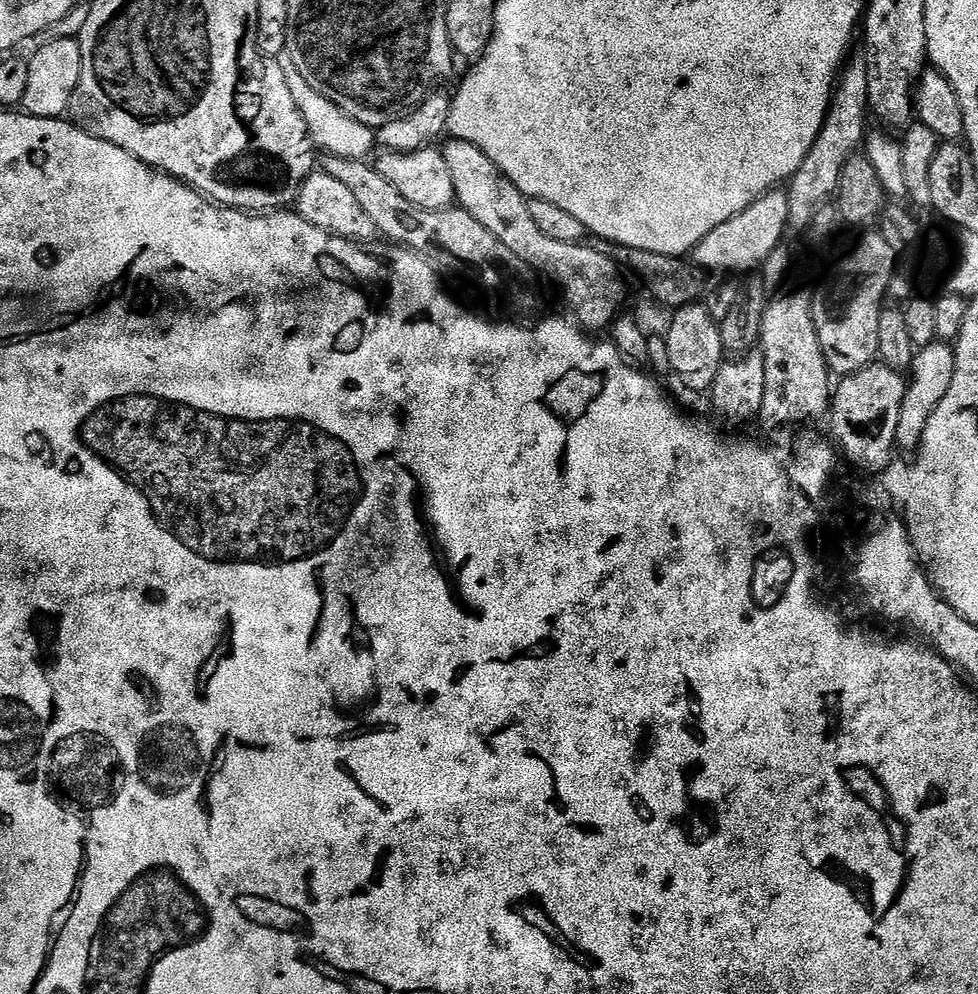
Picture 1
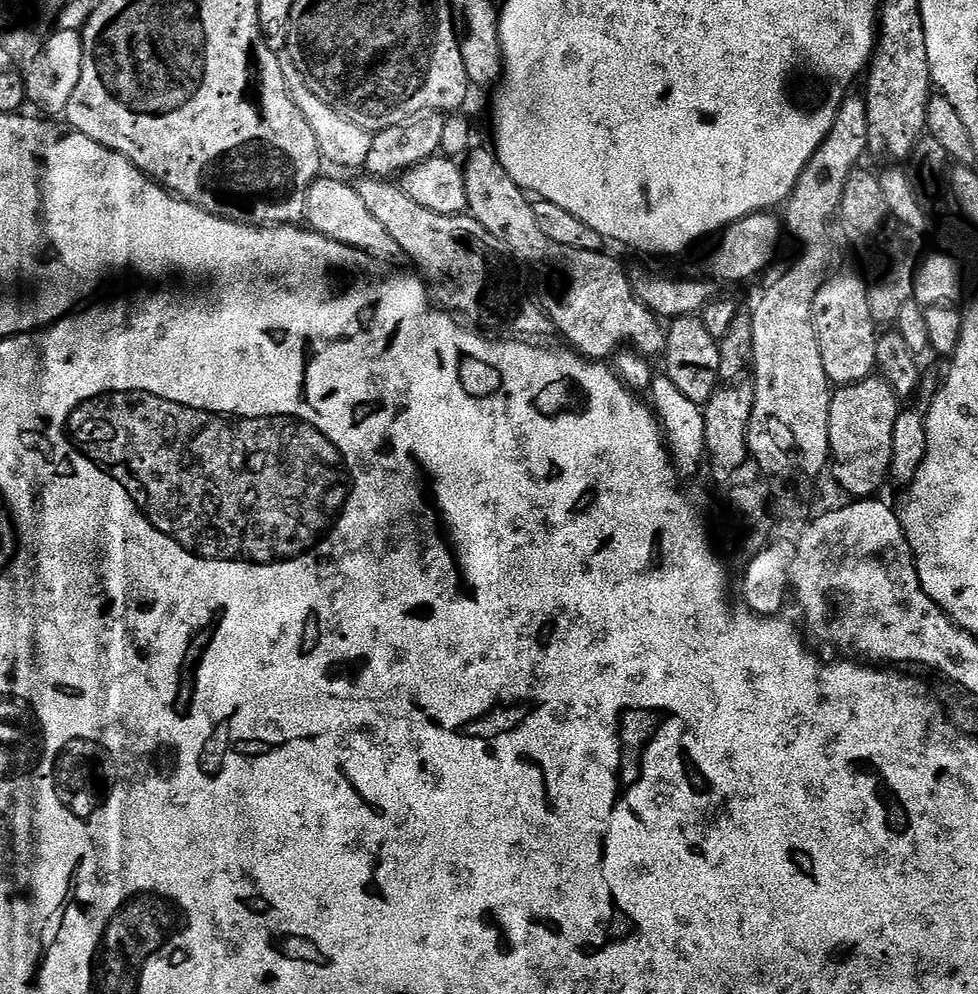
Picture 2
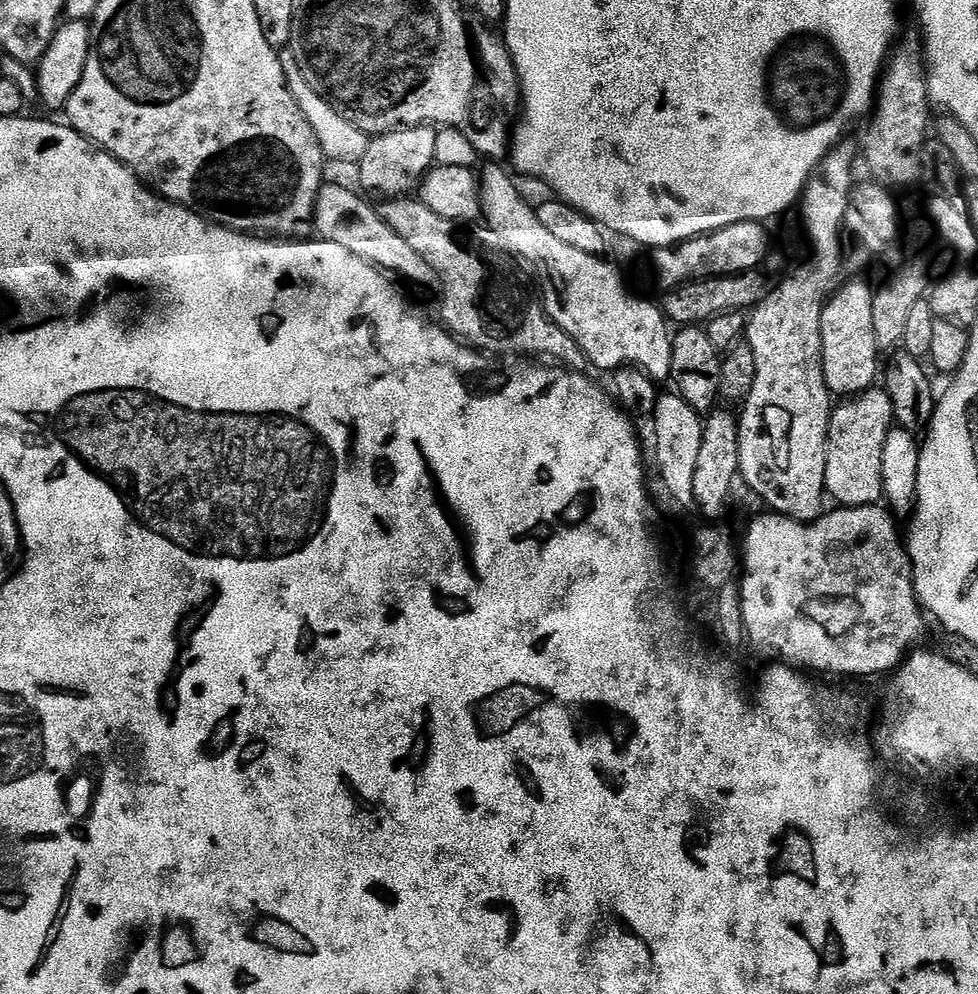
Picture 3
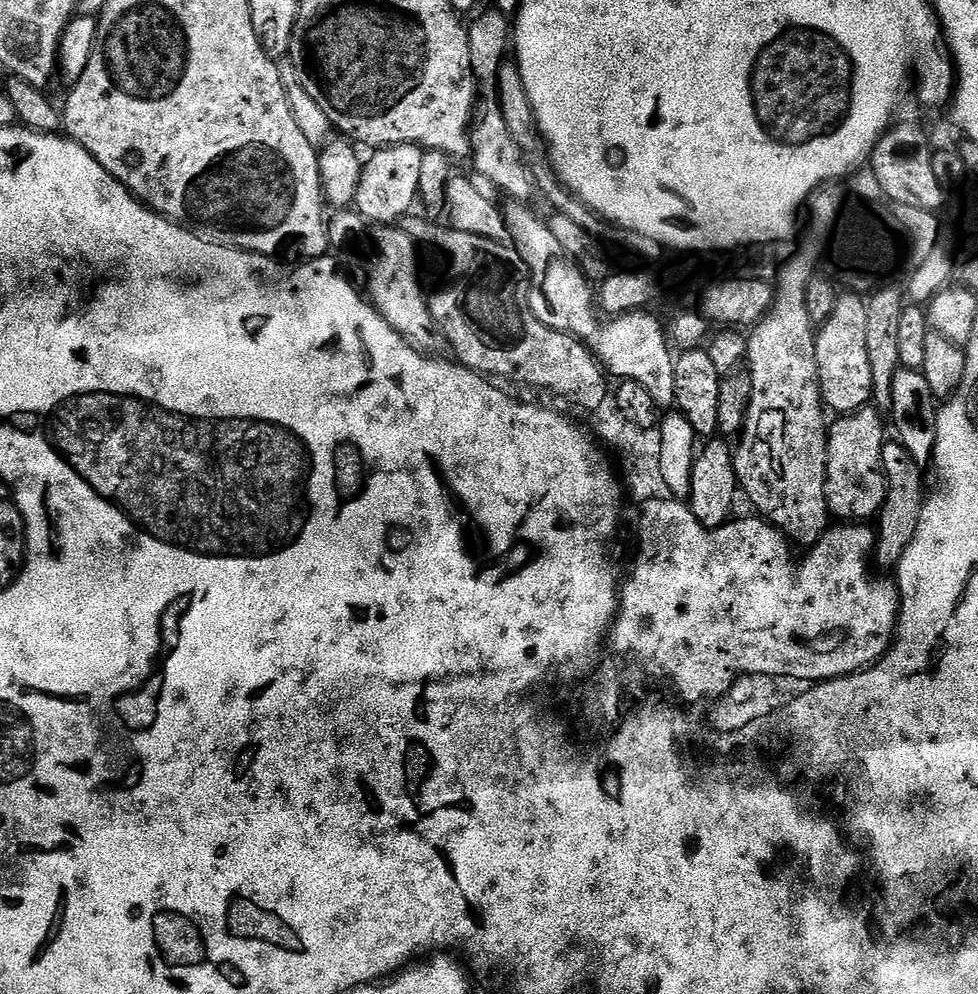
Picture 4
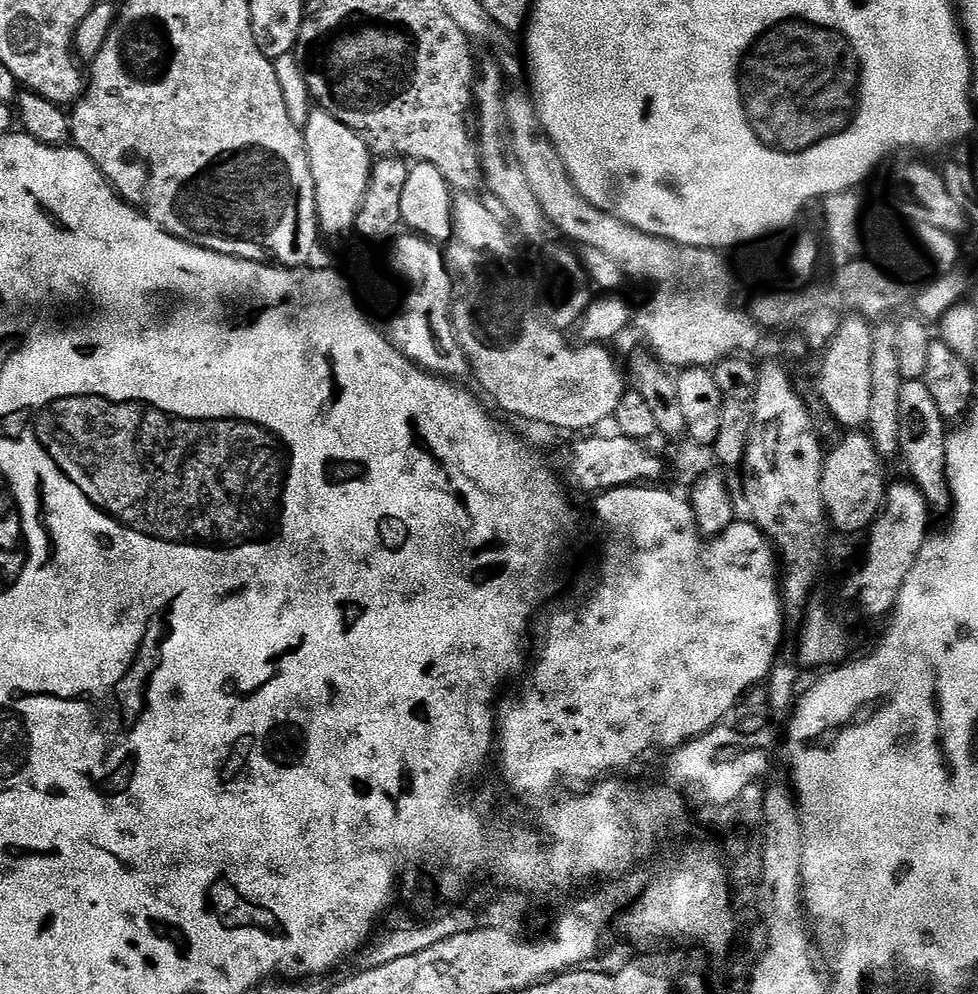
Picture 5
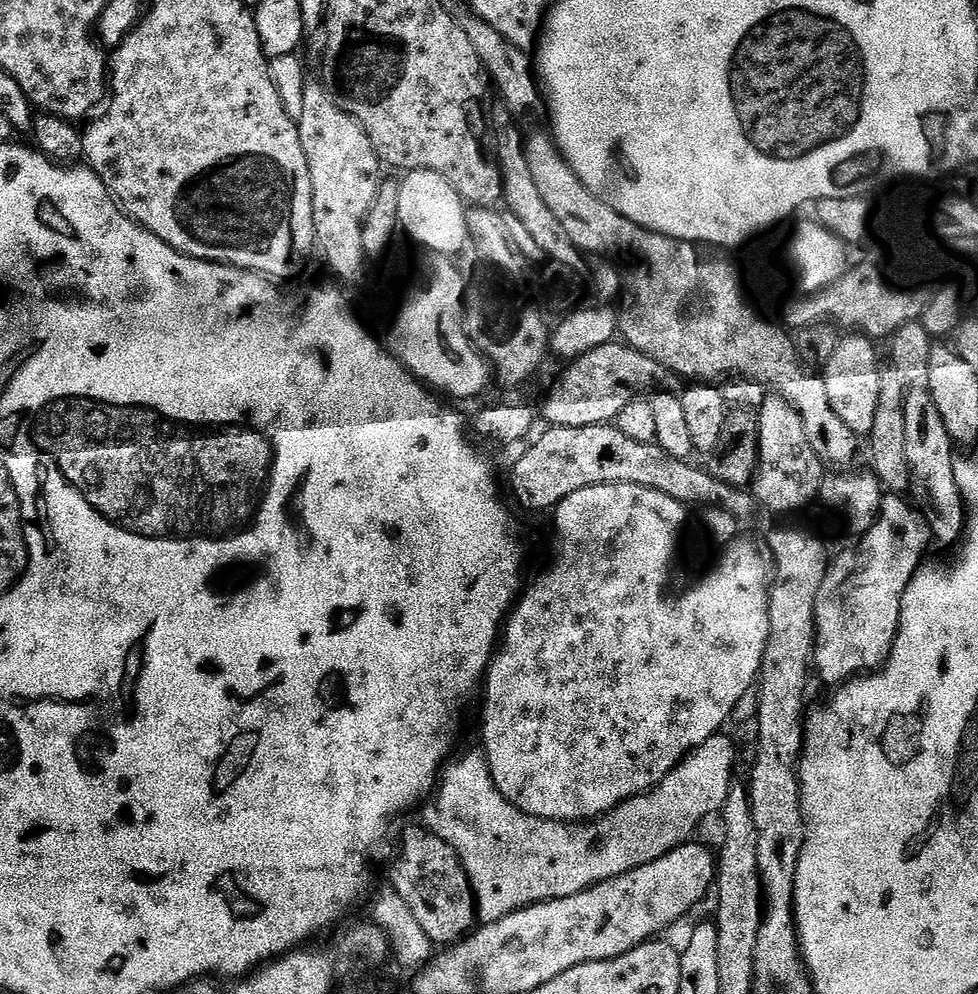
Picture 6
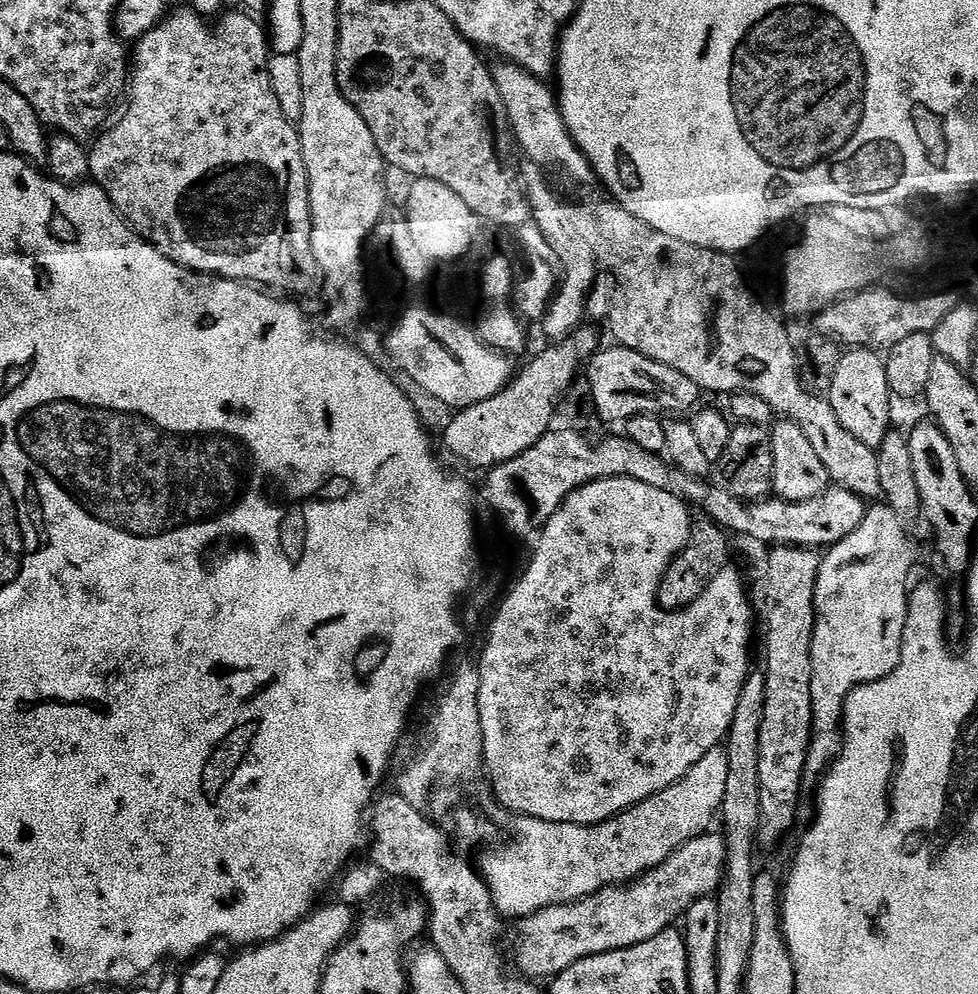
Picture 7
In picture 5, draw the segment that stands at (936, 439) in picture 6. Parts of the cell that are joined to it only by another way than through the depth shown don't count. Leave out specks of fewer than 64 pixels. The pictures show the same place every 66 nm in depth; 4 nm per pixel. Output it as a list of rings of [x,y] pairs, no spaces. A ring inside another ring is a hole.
[[[905,380],[902,386],[902,398],[898,398],[900,415],[900,456],[908,467],[911,483],[920,489],[928,500],[933,513],[951,509],[954,501],[952,490],[948,487],[948,467],[946,466],[946,421],[923,380]]]

